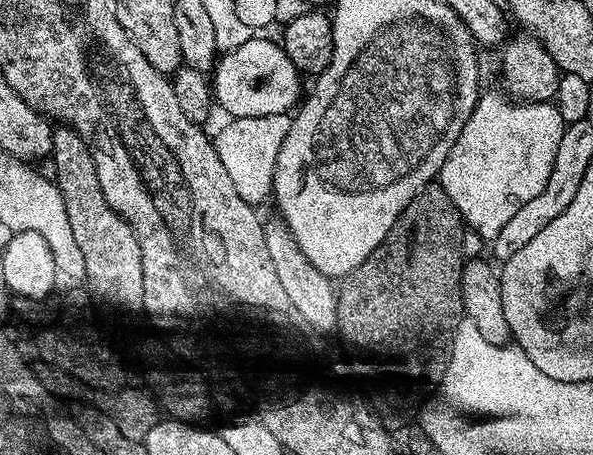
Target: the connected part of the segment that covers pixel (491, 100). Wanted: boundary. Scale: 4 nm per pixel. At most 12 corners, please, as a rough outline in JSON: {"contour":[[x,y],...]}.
{"contour":[[479,96],[440,174],[486,239],[544,191],[567,124]]}

